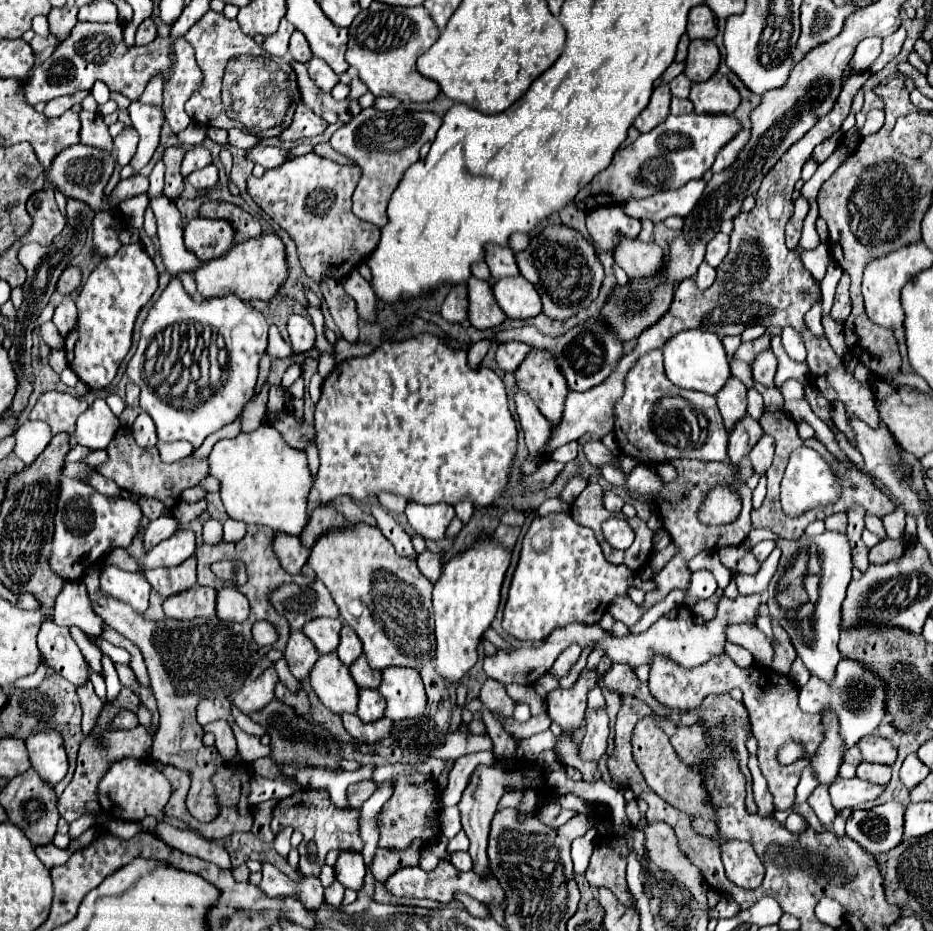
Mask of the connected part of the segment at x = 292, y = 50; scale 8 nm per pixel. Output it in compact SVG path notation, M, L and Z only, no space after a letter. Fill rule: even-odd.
M295 31L291 35L291 43L289 43L289 55L293 61L299 61L299 63L307 63L313 53L309 49L309 43L305 39L305 35L301 35L301 31Z

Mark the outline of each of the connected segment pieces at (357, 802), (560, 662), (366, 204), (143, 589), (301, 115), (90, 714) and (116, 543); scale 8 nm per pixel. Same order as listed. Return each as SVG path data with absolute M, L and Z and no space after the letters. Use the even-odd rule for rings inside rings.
M361 781L361 783L355 783L347 789L347 801L349 801L349 807L361 807L363 801L367 801L373 791L375 791L375 783L373 781Z
M571 645L571 647L567 647L567 649L557 657L557 661L553 663L553 667L551 667L551 675L553 675L555 679L567 675L567 671L571 669L571 665L575 665L575 661L579 659L579 655L581 655L581 647L579 647L579 645Z
M363 109L347 125L339 127L329 145L353 159L363 171L363 185L357 185L353 193L353 213L367 223L377 225L379 229L387 225L387 203L391 193L397 189L405 171L419 159L419 149L425 143L431 143L441 127L441 117L431 111L407 111L395 109L387 113L379 109Z
M107 567L101 573L101 589L111 597L129 603L139 613L145 613L149 605L151 585L141 573L127 573L117 567Z
M297 105L293 123L281 133L281 141L297 141L301 137L315 137L327 129L327 123L309 111L305 105Z
M91 683L77 689L77 693L81 699L81 707L83 707L83 735L89 735L103 711L103 701L97 699Z
M59 479L59 497L55 509L53 549L49 567L64 581L77 580L85 569L97 563L109 549L127 549L141 529L141 509L135 501L121 497L107 497L77 479Z

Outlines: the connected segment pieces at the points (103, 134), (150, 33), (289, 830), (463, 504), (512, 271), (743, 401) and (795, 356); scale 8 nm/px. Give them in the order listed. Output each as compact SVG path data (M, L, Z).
M81 111L81 143L91 145L91 147L101 147L101 149L113 149L113 139L107 131L107 125L103 123L99 113L89 113Z
M145 19L137 29L135 45L149 45L155 37L157 37L157 25L153 23L153 19Z
M290 826L285 827L283 831L281 831L278 835L276 835L273 848L276 850L276 852L283 856L287 857L291 850L291 844L290 844L290 837L293 833L294 829Z
M464 498L454 505L456 516L463 522L464 526L469 522L474 513L475 506L472 499Z
M493 243L485 245L485 263L487 263L493 279L515 277L519 273L517 263L515 263L515 255L509 247L493 245Z
M731 377L717 393L717 405L723 415L725 427L731 431L747 409L747 387L737 377Z
M783 327L783 347L793 361L805 361L807 352L801 335L793 327Z

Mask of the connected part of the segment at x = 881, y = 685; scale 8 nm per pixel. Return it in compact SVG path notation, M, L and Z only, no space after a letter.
M841 659L837 673L833 677L833 685L811 675L809 683L799 691L799 707L805 713L823 713L833 707L833 713L839 721L839 735L843 739L843 755L847 749L857 745L863 737L875 733L885 717L885 699L887 699L887 683L869 671L863 663L853 659Z

